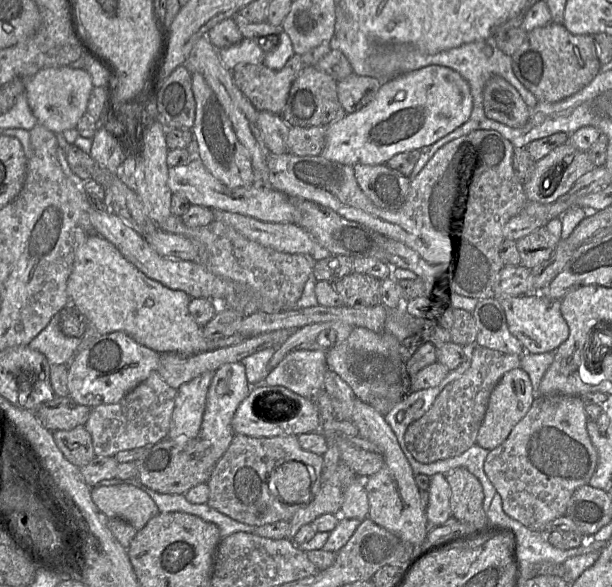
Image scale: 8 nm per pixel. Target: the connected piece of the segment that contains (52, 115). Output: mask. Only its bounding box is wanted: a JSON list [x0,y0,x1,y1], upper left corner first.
[23,66,94,134]

